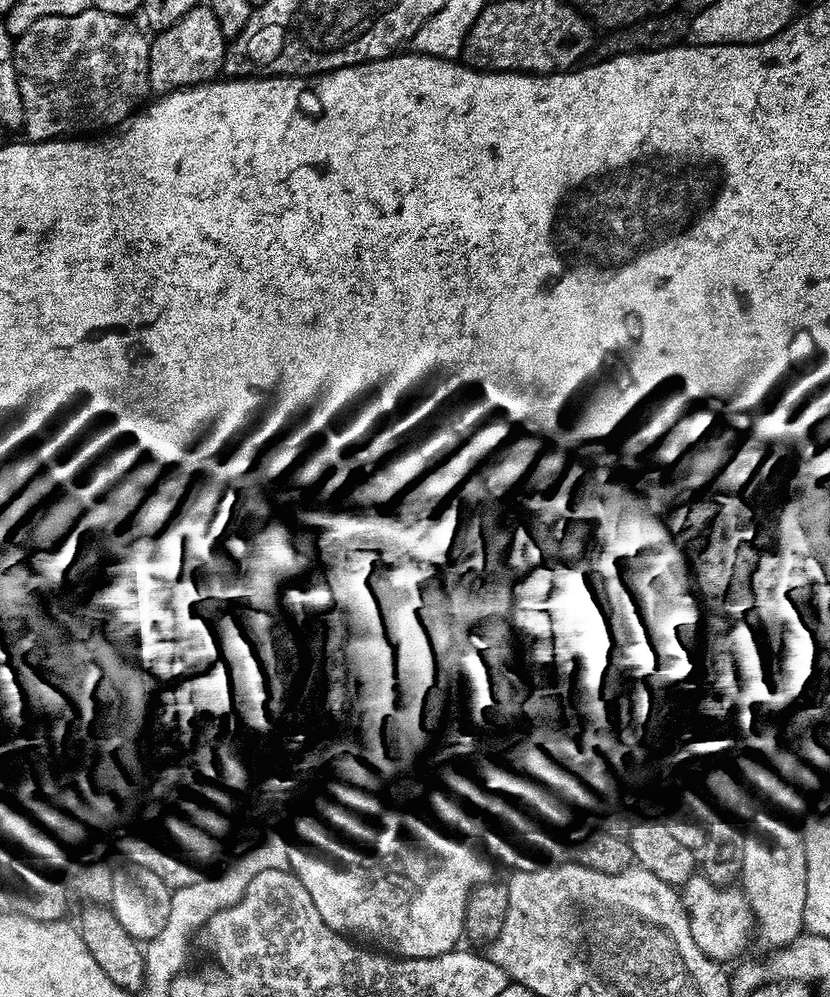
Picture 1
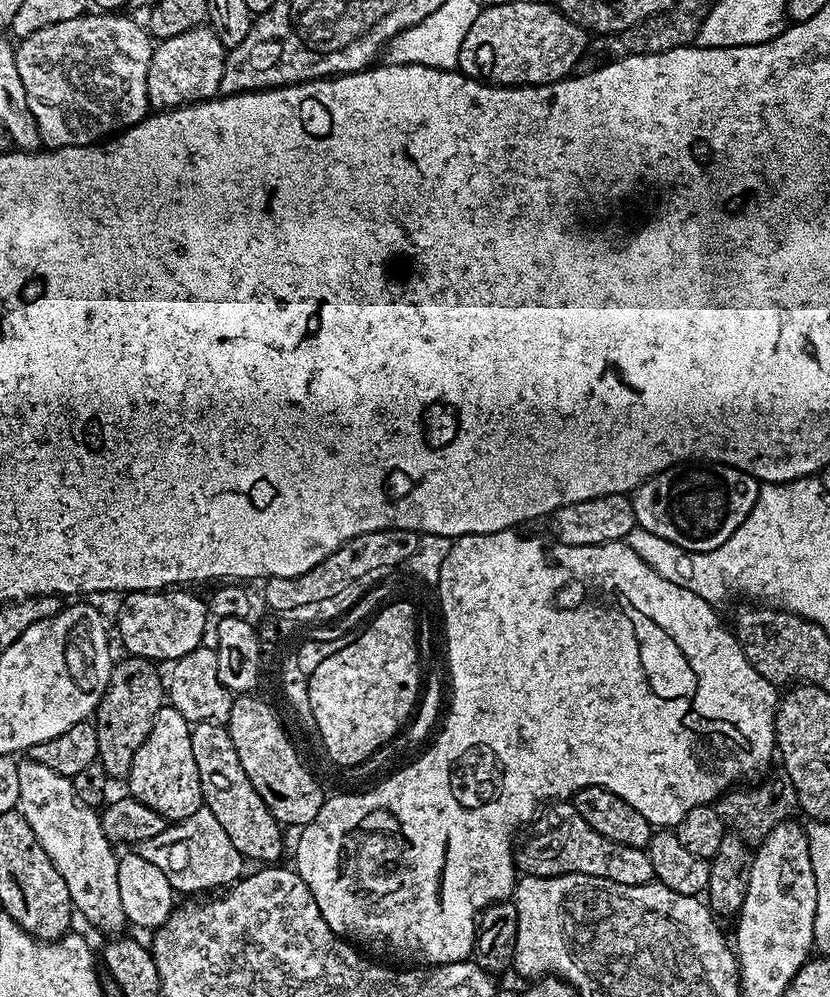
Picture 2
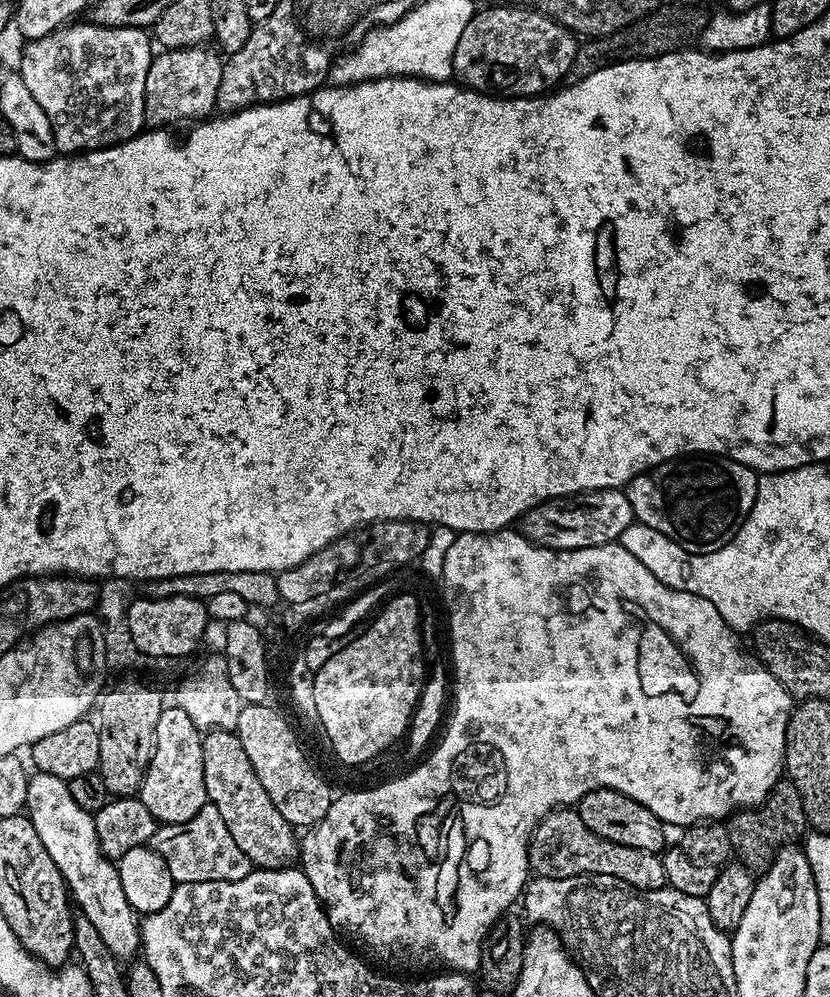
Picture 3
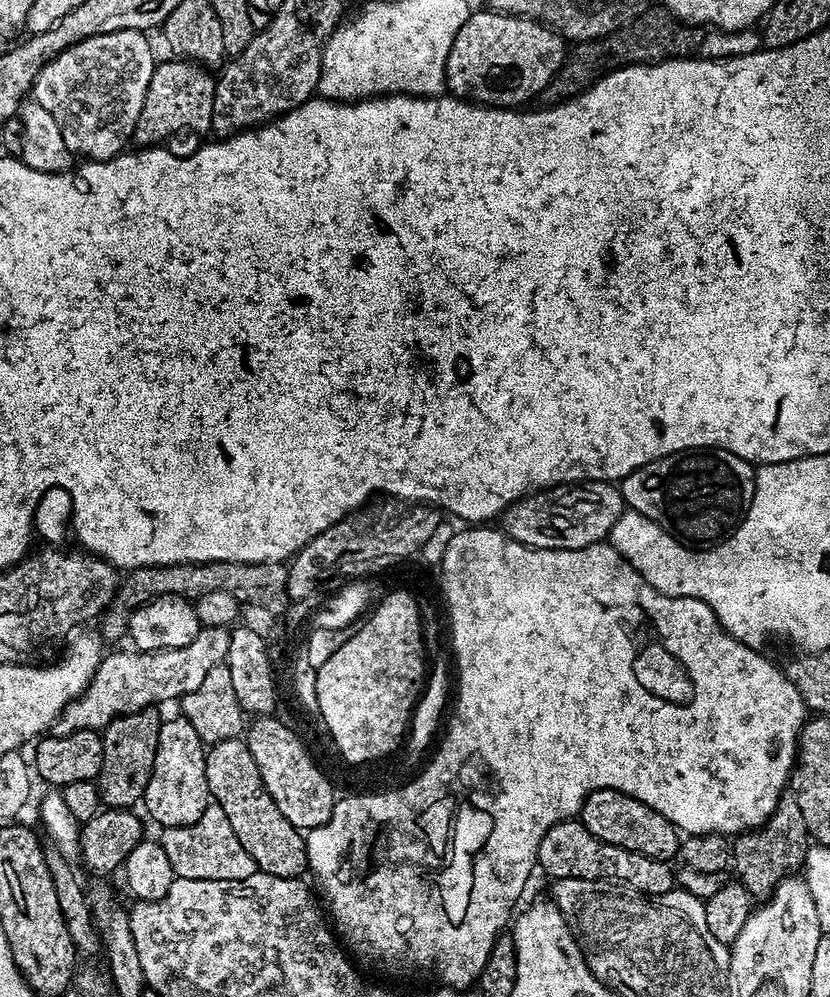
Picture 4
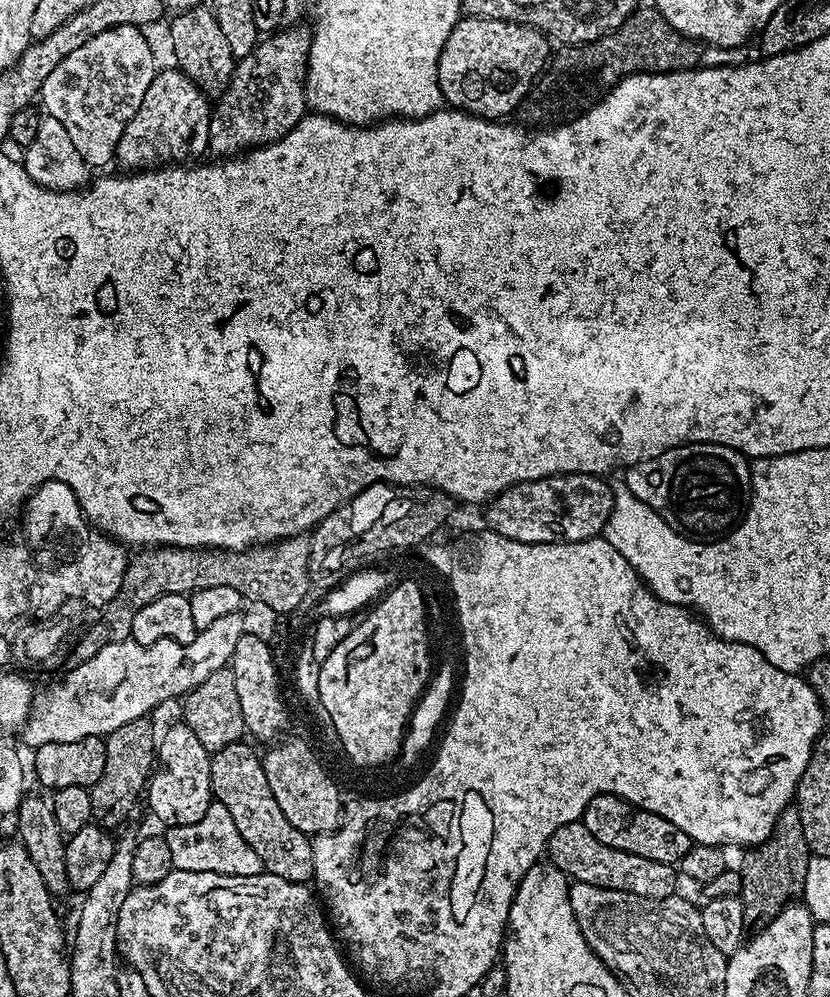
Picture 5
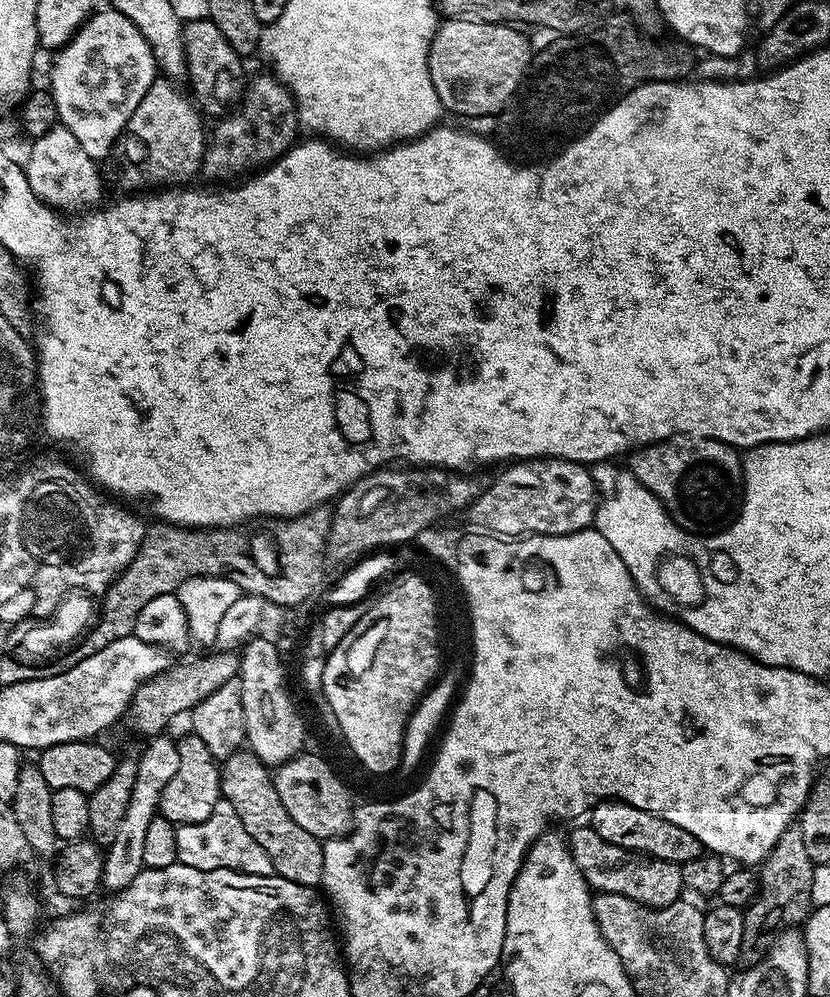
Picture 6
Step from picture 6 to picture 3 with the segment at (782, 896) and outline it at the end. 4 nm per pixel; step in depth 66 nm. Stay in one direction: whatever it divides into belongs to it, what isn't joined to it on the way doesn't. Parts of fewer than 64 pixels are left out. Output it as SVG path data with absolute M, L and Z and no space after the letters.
M787 778L775 784L759 808L737 809L726 823L735 859L753 874L762 874L772 864L777 848L787 842L799 841L808 828L801 794Z

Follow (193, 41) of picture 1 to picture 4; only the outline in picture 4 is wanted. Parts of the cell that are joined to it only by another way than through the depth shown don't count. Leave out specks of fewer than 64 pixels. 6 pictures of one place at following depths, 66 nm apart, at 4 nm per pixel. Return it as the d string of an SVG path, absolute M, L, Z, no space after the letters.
M179 58L157 63L146 90L142 112L131 139L140 146L160 146L167 136L189 128L192 132L208 132L212 127L212 103L216 82L209 69Z

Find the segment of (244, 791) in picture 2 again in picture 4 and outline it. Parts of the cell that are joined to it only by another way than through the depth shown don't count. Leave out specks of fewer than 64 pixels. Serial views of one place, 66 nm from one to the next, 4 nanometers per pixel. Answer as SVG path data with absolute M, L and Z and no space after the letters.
M240 738L218 742L207 749L204 761L208 795L226 810L238 842L242 842L246 854L254 858L257 869L287 880L303 877L308 867L304 836L301 829L286 822L282 810L274 806L274 798L270 798L262 774L258 774L258 766L254 766L254 754L250 754L247 743Z

